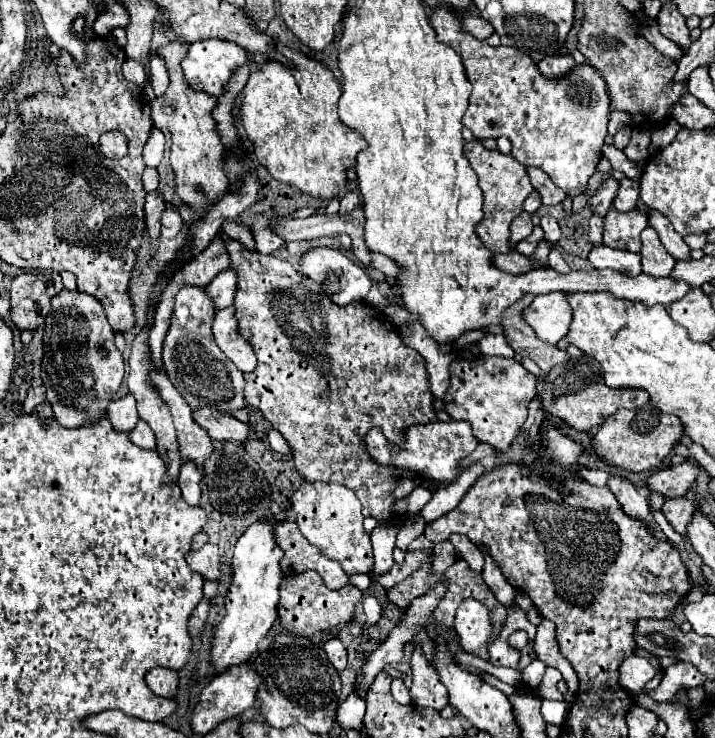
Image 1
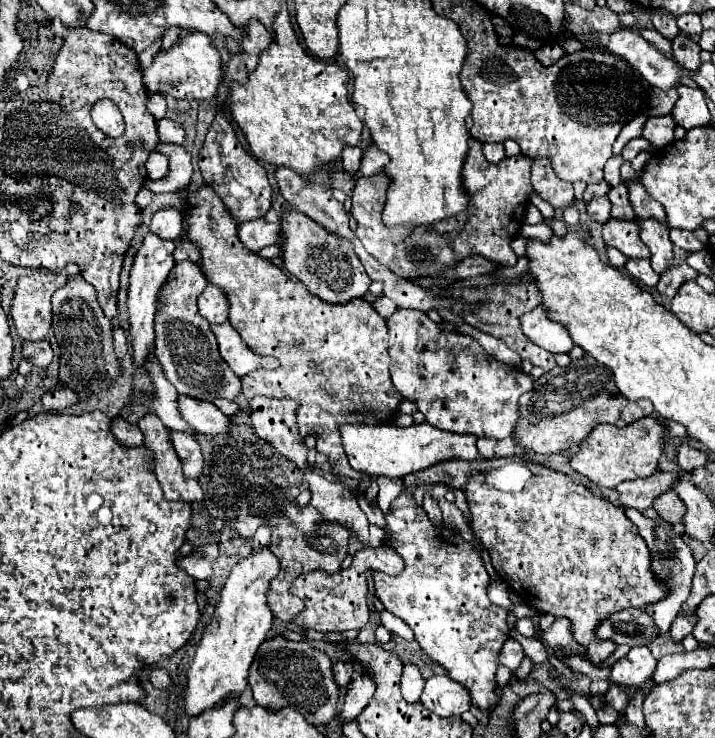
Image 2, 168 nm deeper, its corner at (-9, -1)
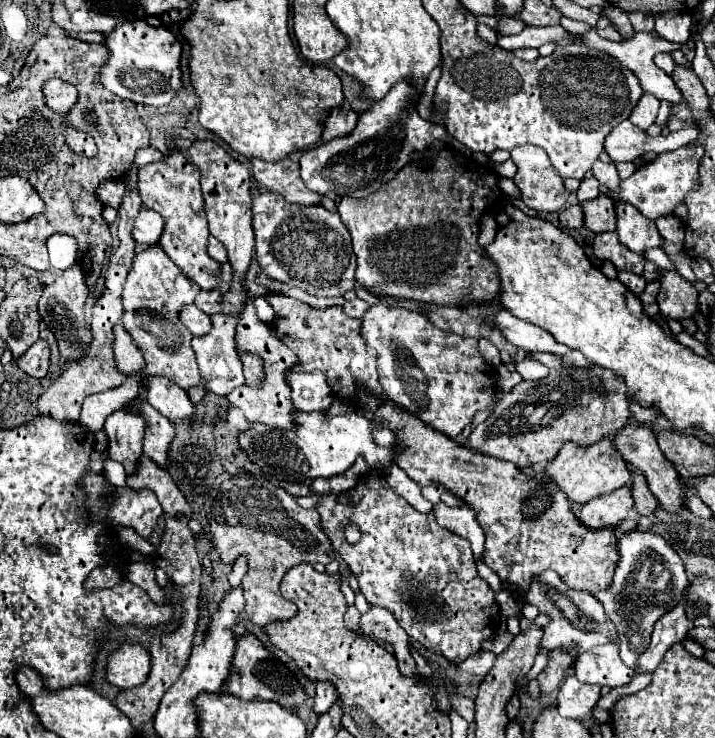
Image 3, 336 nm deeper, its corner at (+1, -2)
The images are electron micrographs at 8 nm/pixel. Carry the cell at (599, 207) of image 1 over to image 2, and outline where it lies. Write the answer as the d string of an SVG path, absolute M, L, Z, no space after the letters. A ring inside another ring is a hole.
M601 196L601 198L593 198L593 200L587 204L585 212L589 214L591 220L595 220L595 222L599 222L599 224L605 224L605 222L609 220L609 206L611 206L611 204L607 202L607 198Z

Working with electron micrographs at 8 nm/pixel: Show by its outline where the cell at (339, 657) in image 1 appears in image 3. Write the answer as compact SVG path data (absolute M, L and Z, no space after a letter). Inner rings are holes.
M317 683L317 695L315 695L315 713L325 713L333 703L337 701L337 687L331 683Z

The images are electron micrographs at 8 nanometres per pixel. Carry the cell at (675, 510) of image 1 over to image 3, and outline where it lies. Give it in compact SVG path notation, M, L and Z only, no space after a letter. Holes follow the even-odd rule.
M633 473L633 499L635 499L635 511L639 515L653 515L659 507L659 501L655 499L655 495L649 491L645 477L641 473Z

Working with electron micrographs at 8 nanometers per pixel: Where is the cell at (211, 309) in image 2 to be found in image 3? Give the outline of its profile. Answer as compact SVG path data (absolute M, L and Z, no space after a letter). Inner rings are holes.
M195 303L185 305L179 313L179 319L183 321L183 325L193 333L193 335L205 335L211 329L211 317L207 313L203 313Z

